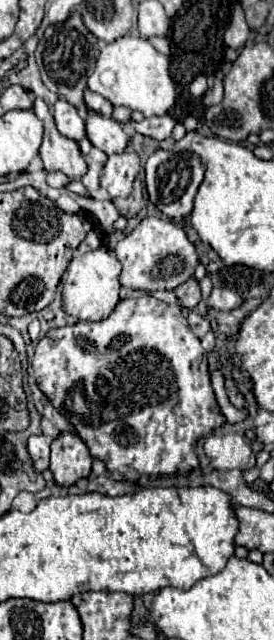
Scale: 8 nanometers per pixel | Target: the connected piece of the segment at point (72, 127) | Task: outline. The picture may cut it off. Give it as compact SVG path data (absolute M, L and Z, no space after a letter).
M60 99L54 105L52 113L54 113L54 119L56 119L56 127L58 127L58 131L64 137L68 137L72 141L80 141L86 135L86 131L84 131L84 119L78 115L76 107L70 105L68 101Z

